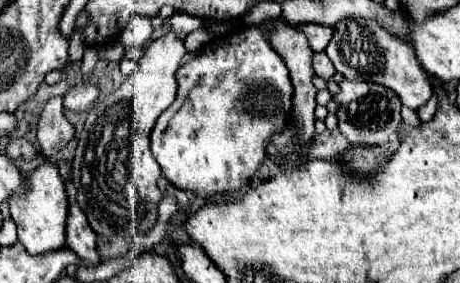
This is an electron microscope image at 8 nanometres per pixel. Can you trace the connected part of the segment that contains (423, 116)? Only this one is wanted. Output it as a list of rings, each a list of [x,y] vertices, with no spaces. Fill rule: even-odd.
[[[433,95],[433,97],[429,99],[429,103],[423,105],[423,107],[417,111],[419,119],[421,119],[423,123],[425,123],[425,121],[431,121],[433,115],[435,115],[435,111],[437,111],[437,107],[439,107],[439,99],[437,99],[437,95]]]

